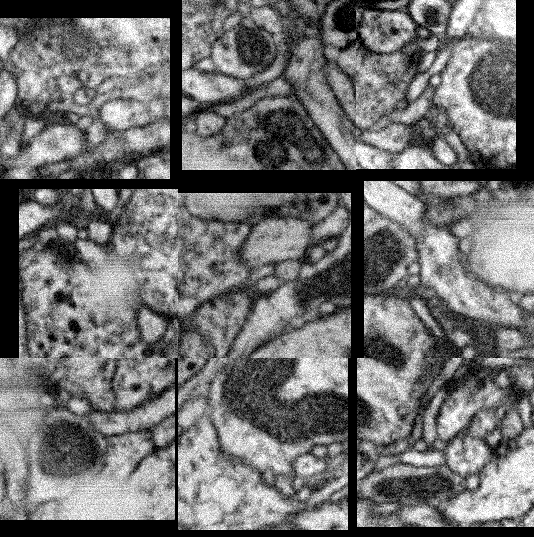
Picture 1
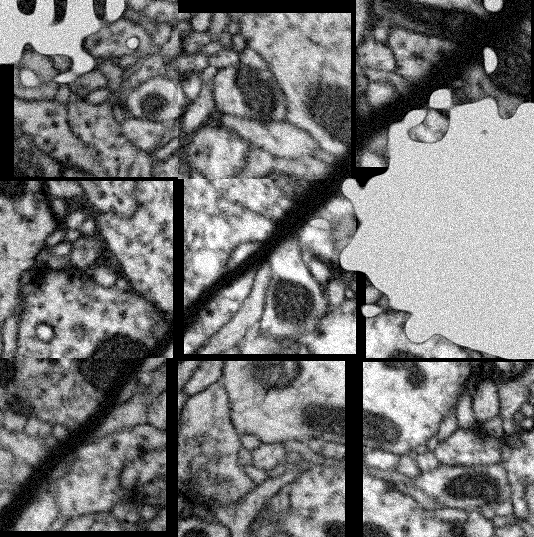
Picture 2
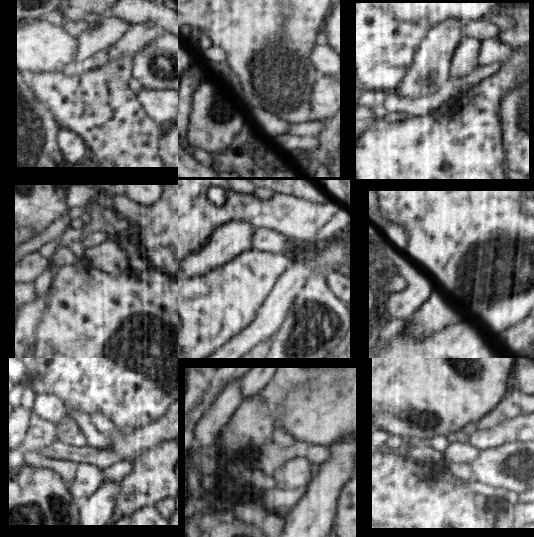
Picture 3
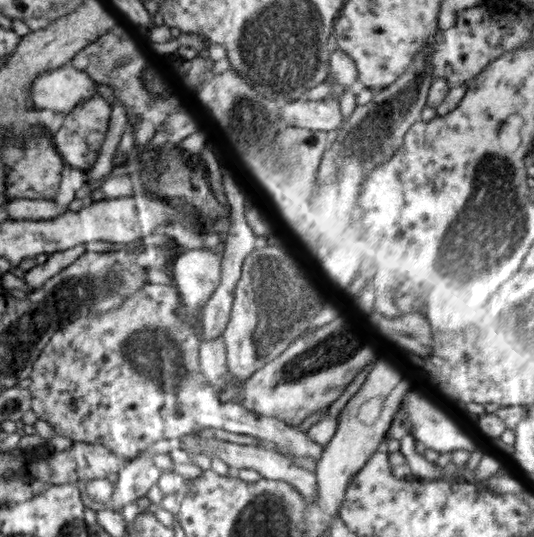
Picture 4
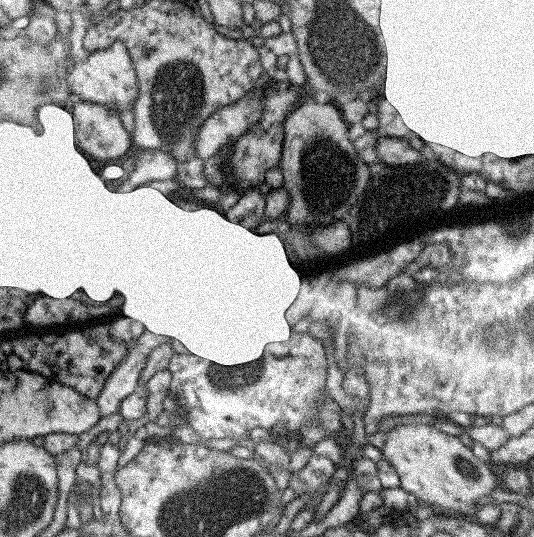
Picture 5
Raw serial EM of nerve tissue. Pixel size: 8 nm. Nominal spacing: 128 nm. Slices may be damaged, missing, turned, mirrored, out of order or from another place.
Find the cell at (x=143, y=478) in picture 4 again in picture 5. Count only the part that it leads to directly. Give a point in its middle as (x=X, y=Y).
(x=123, y=383)

